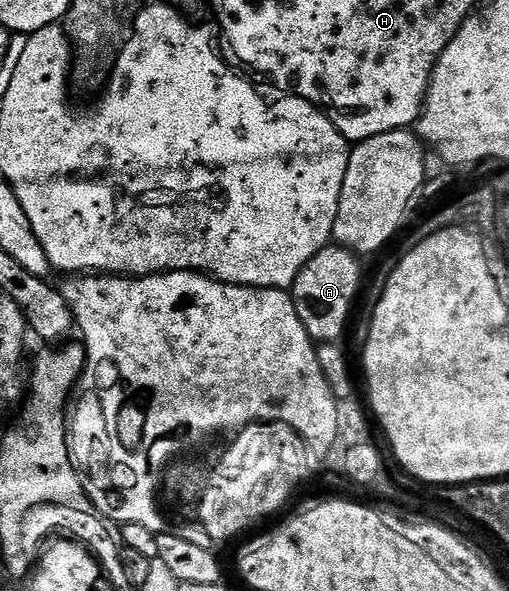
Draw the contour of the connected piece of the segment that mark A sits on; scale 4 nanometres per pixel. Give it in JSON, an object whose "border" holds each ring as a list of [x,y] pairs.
{"border":[[[328,245],[300,269],[292,288],[292,298],[296,313],[315,344],[338,343],[345,336],[360,295],[358,286],[362,283],[362,267],[358,263],[361,263],[359,256],[353,251]]]}

